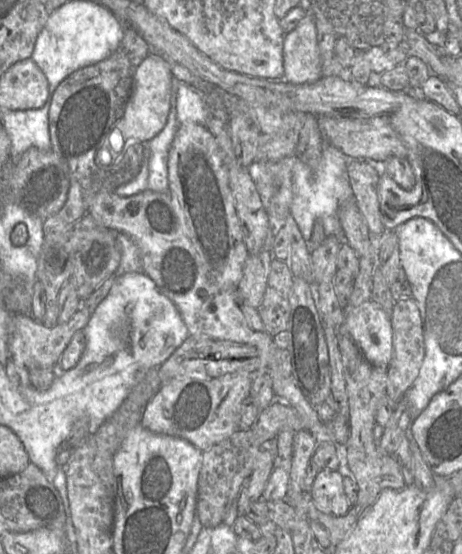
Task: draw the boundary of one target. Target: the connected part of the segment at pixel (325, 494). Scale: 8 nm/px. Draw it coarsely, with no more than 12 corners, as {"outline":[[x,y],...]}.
{"outline":[[339,470],[317,474],[310,495],[319,511],[345,516],[351,509]]}

